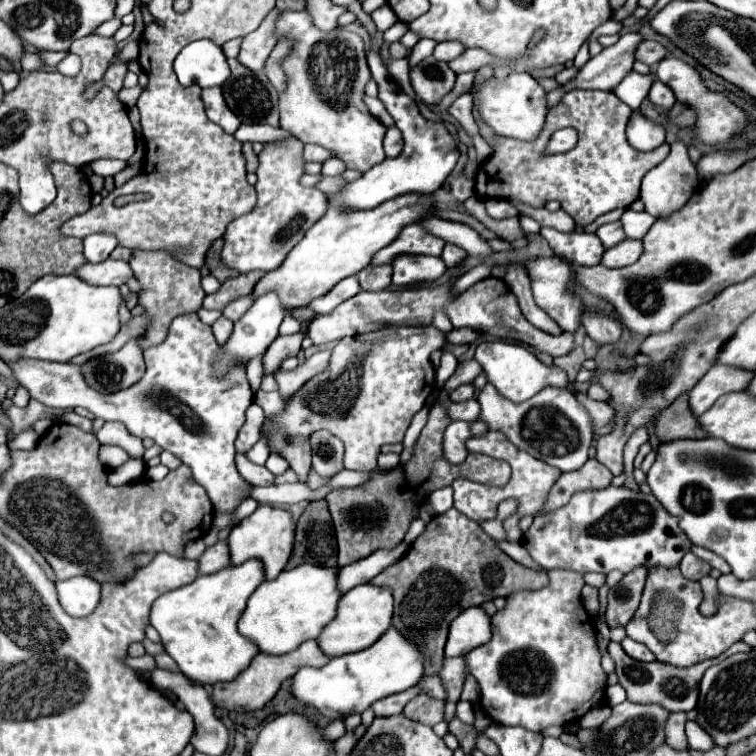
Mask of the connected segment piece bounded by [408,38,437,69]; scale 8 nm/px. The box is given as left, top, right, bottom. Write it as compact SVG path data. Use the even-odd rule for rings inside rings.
M427 38L421 39L412 48L411 55L408 59L410 69L417 66L423 59L431 56L436 45L437 42L432 39Z

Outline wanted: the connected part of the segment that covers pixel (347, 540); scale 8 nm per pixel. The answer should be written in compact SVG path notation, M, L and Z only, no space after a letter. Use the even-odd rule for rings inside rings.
M435 403L429 411L427 425L423 427L415 447L413 457L405 465L397 465L391 471L375 469L371 481L361 487L353 489L333 489L325 499L329 503L329 511L335 525L335 537L339 545L339 567L355 563L359 559L369 557L377 549L393 549L397 543L403 541L409 523L411 511L415 505L421 505L425 495L433 489L441 489L451 485L453 479L465 477L469 481L485 483L485 485L505 485L511 477L511 467L505 461L471 453L461 465L451 465L443 459L441 441L443 431L451 421L447 419L443 407Z

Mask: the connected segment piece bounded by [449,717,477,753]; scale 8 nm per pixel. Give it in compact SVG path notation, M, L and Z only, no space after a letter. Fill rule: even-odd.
M453 717L449 721L449 733L453 733L457 737L457 741L465 753L471 753L471 749L475 747L475 735L477 735L473 725L465 725L457 717Z

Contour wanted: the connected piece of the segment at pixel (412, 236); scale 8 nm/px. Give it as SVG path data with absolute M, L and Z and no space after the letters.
M417 225L401 229L397 239L375 253L371 265L389 265L399 255L435 255L441 257L445 242L429 233L417 233Z

